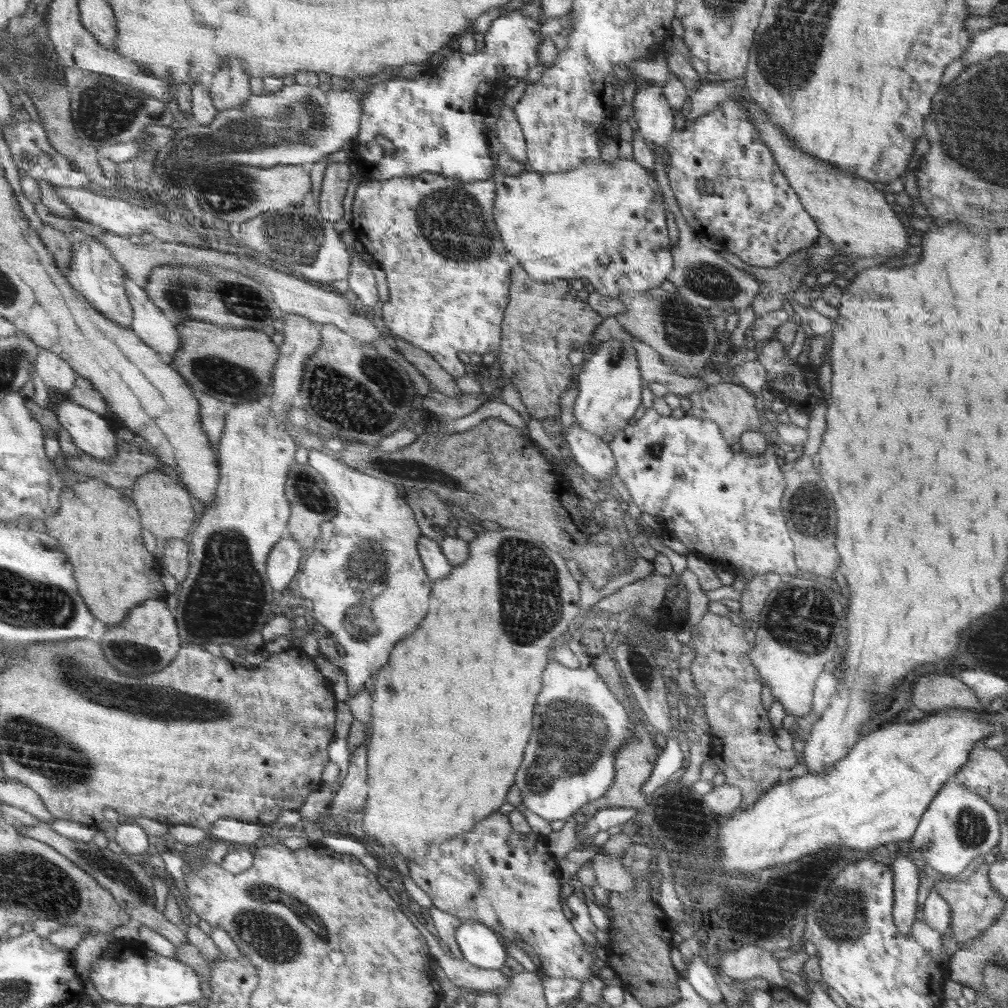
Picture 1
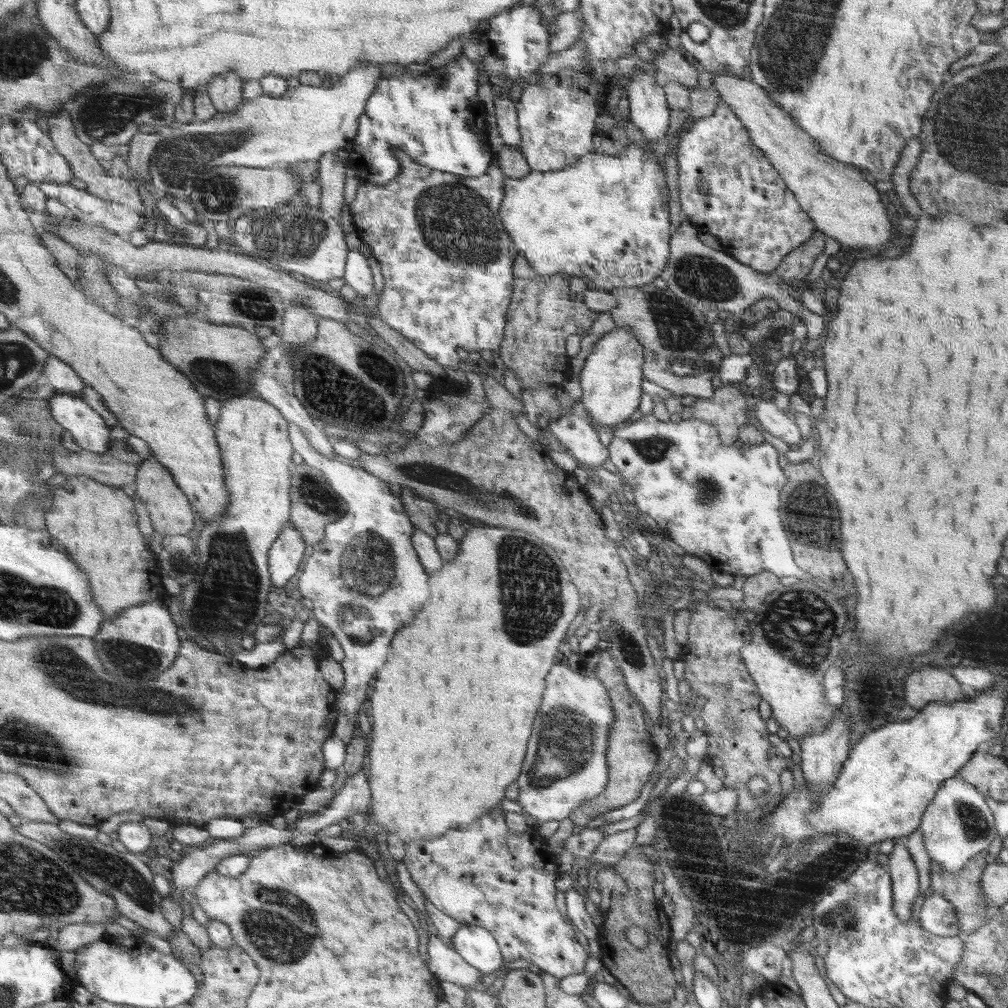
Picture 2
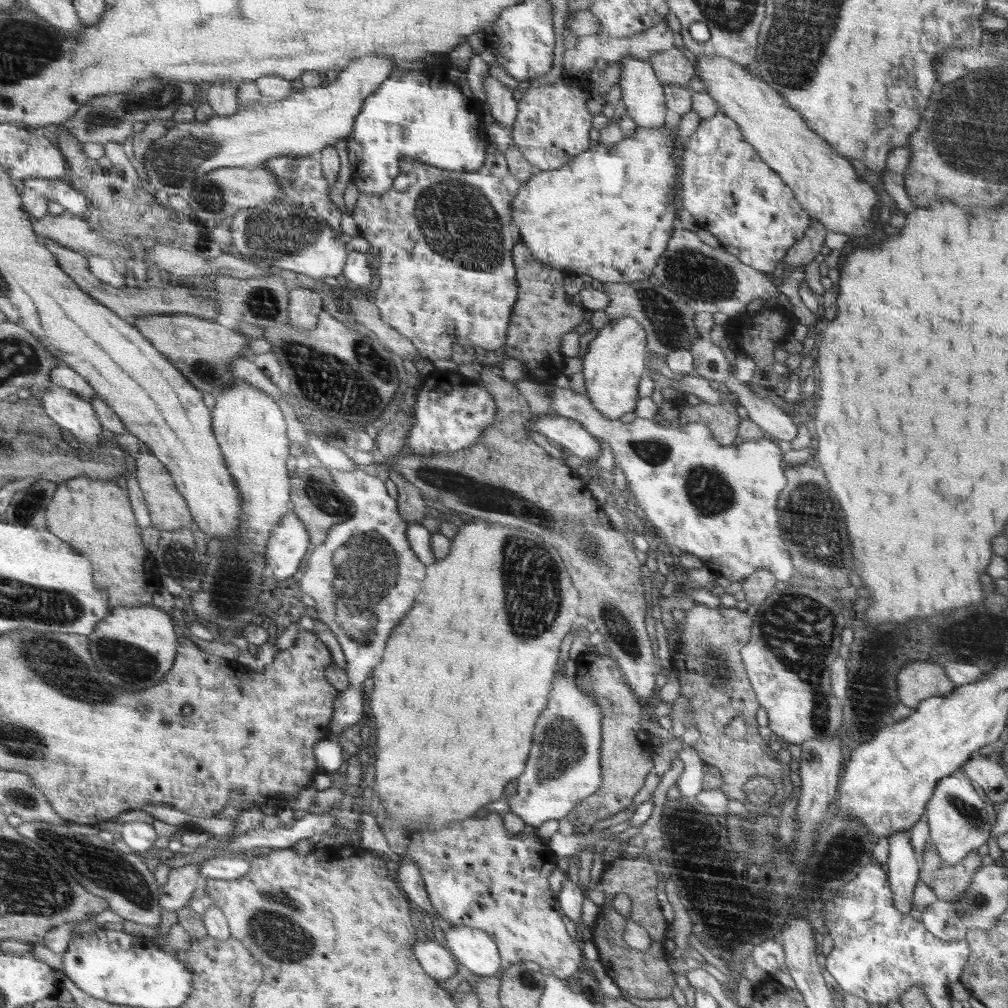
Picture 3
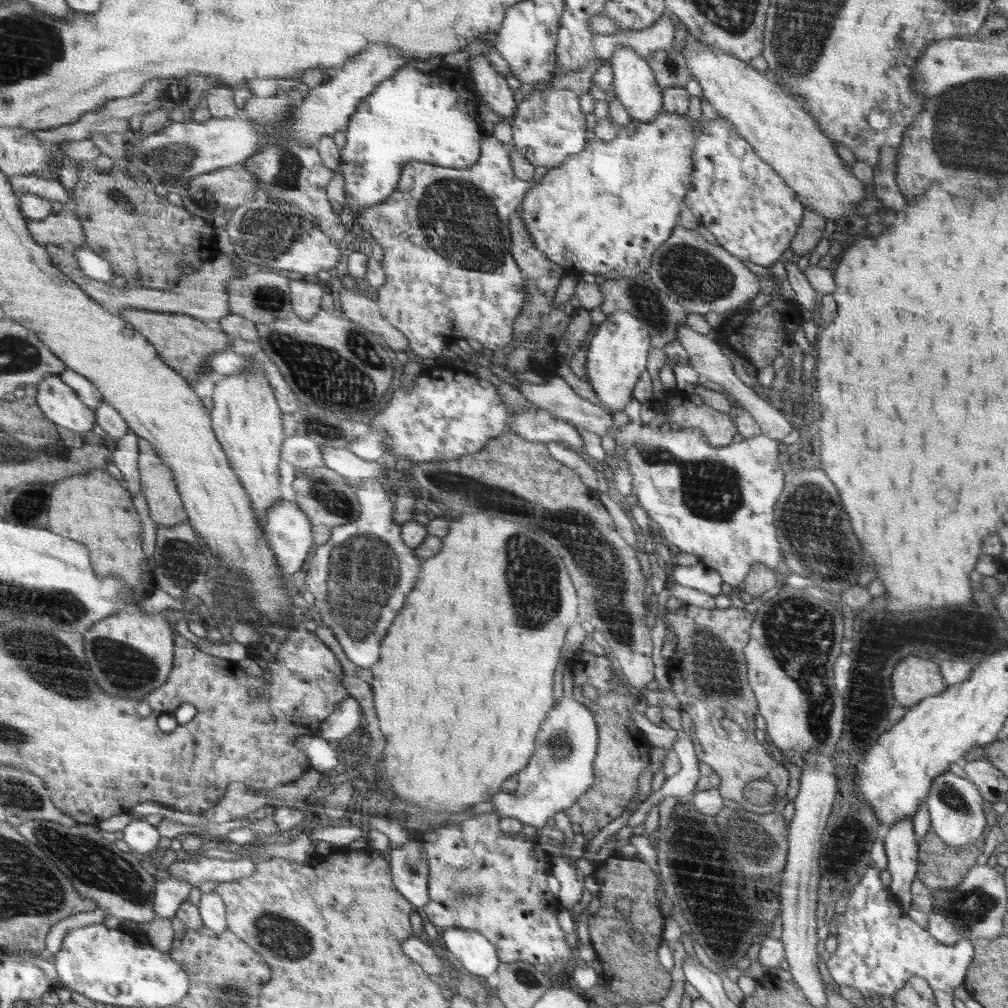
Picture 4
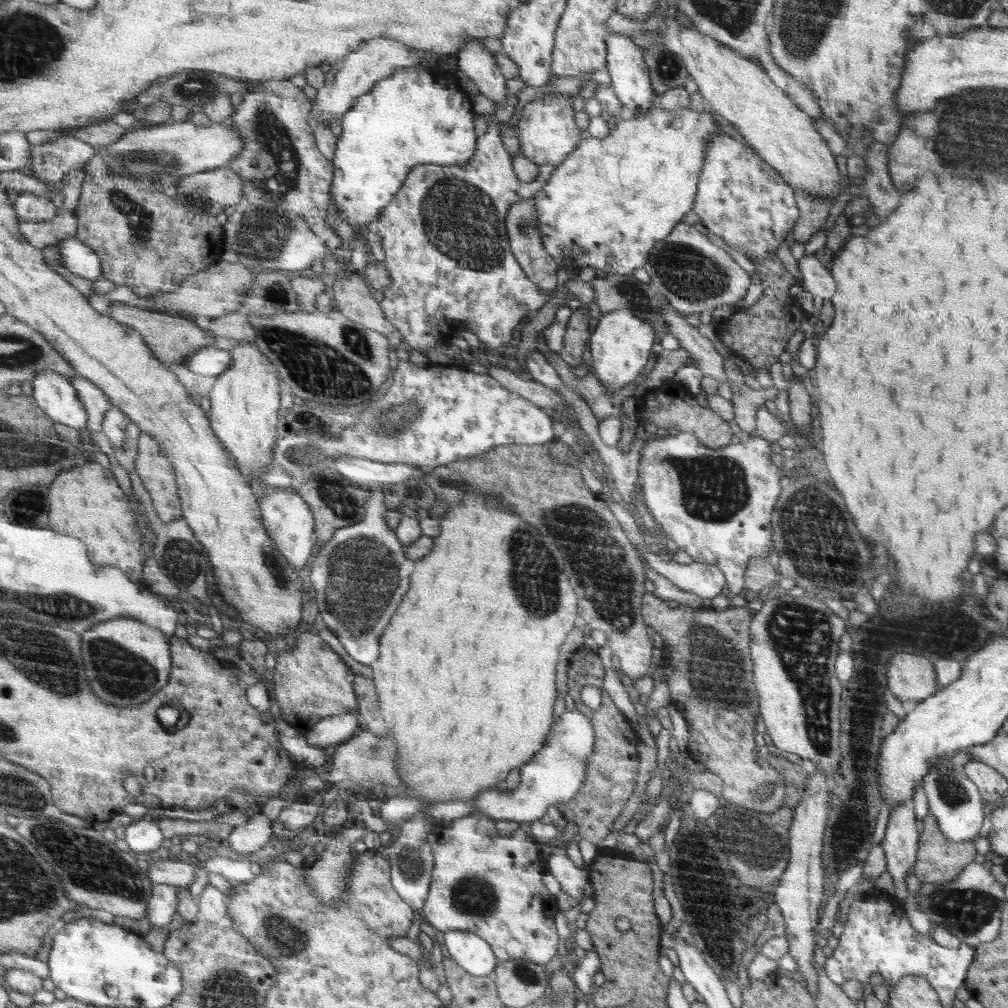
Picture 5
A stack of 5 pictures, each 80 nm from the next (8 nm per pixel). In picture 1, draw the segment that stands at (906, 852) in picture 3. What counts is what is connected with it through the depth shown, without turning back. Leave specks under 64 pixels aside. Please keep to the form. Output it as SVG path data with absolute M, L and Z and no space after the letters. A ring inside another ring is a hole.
M898 851L892 863L893 921L899 933L910 935L911 926L918 920L917 892L920 877L909 855Z

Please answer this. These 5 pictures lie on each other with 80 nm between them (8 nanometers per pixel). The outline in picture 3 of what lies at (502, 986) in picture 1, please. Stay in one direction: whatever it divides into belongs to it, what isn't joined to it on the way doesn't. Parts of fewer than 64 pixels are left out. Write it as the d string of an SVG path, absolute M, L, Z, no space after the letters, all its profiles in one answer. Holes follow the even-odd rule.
M431 935L426 941L418 941L414 944L414 950L422 960L421 966L426 966L428 973L439 981L457 974L457 958L448 948L444 948L438 935Z

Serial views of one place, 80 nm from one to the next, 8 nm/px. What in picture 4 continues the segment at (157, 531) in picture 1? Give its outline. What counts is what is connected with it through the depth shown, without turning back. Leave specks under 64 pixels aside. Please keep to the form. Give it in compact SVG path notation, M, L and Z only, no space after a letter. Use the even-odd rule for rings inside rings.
M139 437L139 457L137 465L139 468L139 479L141 482L141 492L146 497L150 518L157 526L178 526L186 523L185 508L182 508L180 492L177 490L176 479L173 477L170 466L166 465L157 454L157 450L145 438Z

